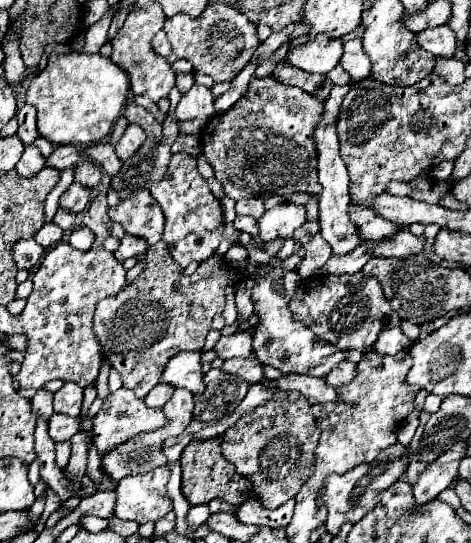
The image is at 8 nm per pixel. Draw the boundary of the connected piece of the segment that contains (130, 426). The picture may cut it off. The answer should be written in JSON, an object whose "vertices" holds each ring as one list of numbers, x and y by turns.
{"vertices":[[118,389,116,393,110,393,102,405,102,409,96,413,96,417,92,419,94,427,92,427,92,441,98,449,100,455,106,455,108,451,112,451,114,447,126,443,128,439,132,439,138,433,144,431,156,431,160,427,164,427,168,423,168,419,164,417,162,409,152,409,148,405,144,405,144,399,138,399,130,389]]}

